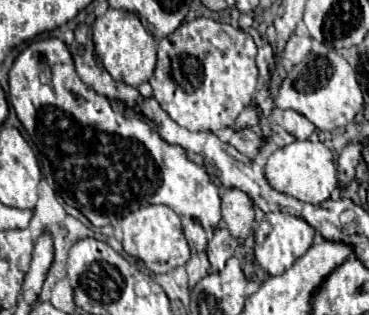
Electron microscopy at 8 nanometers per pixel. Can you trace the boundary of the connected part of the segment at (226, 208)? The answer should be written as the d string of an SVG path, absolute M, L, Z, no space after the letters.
M228 188L222 192L222 224L230 230L234 238L240 238L236 249L236 256L239 258L242 258L242 238L246 238L254 228L254 218L254 204L248 194L238 188Z

